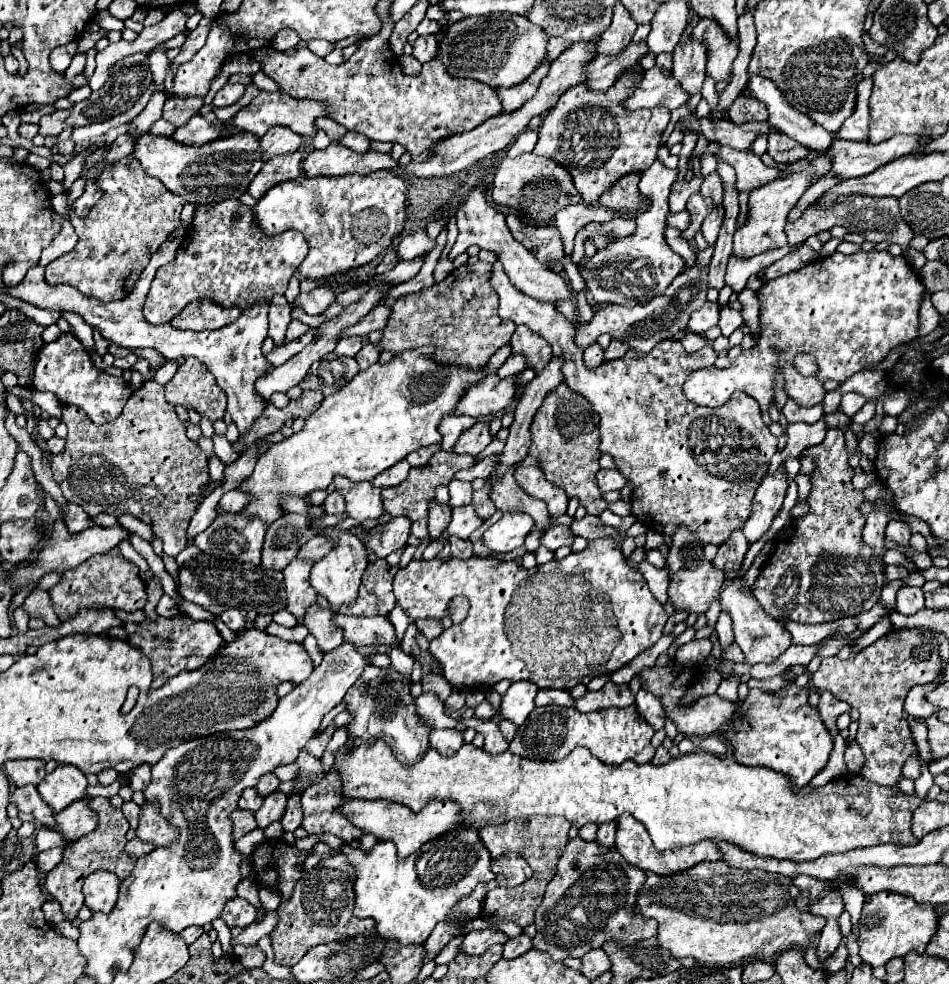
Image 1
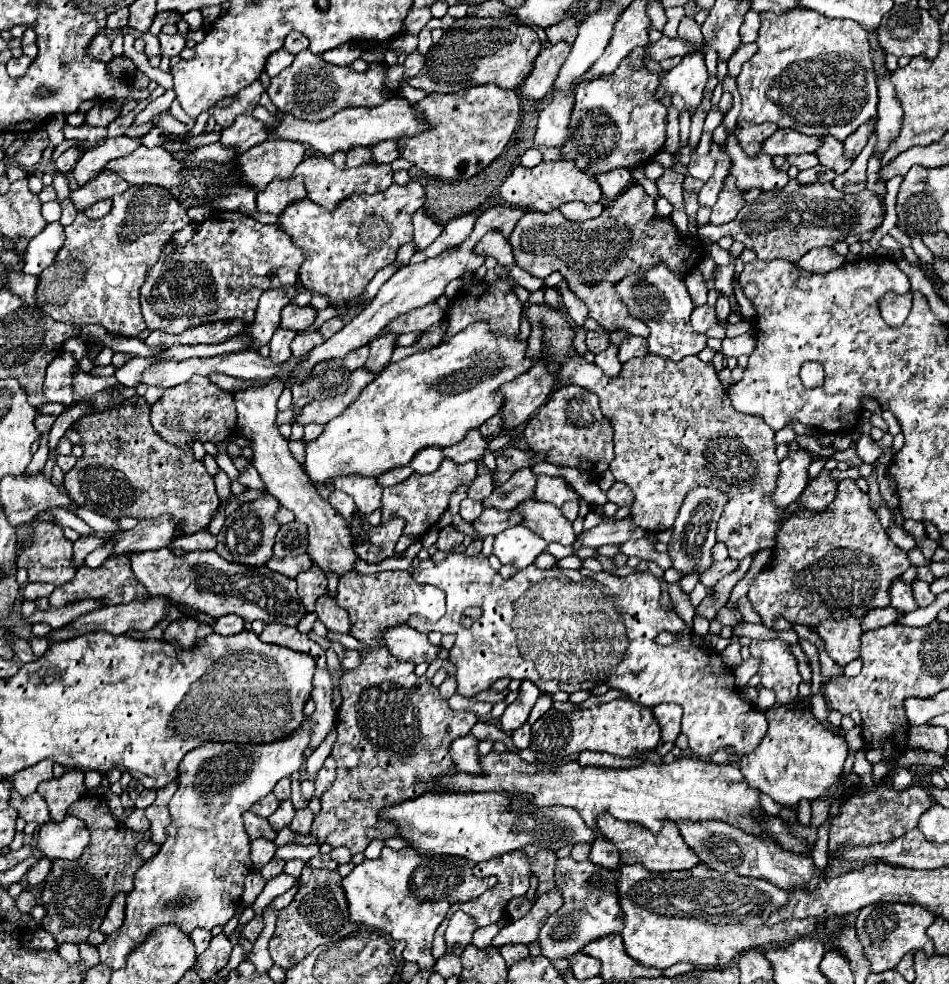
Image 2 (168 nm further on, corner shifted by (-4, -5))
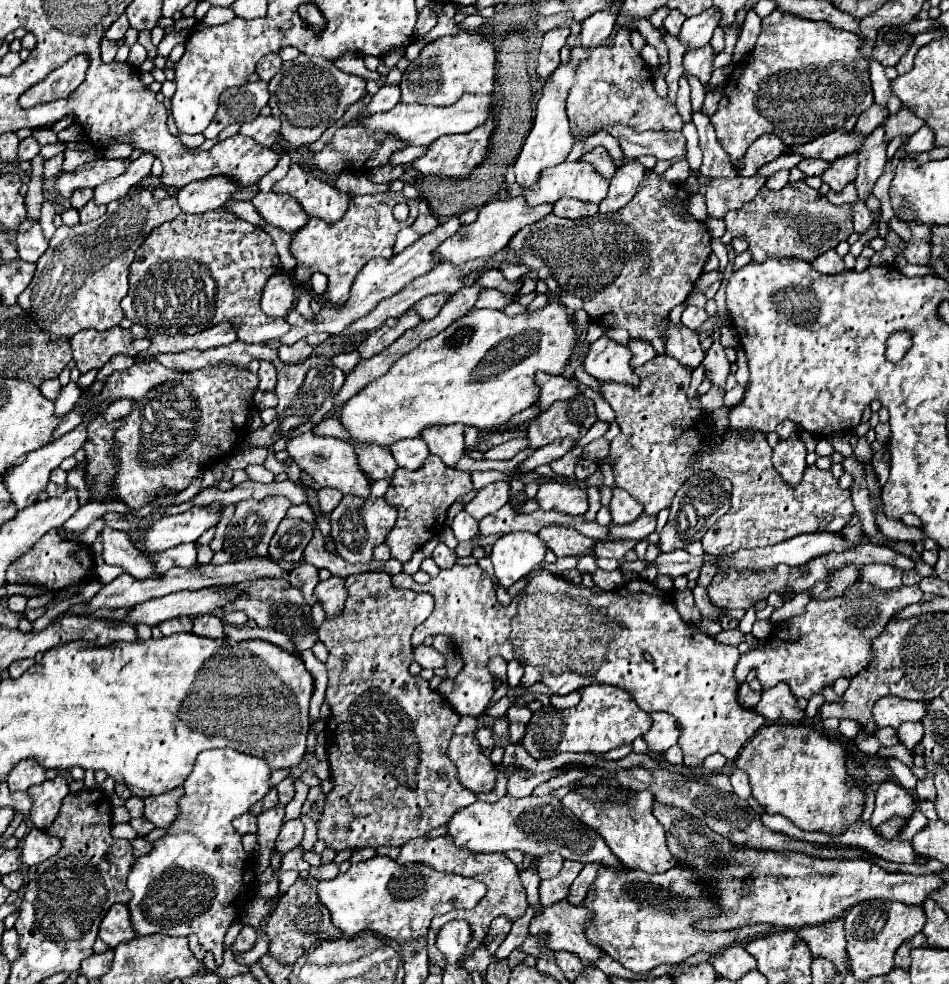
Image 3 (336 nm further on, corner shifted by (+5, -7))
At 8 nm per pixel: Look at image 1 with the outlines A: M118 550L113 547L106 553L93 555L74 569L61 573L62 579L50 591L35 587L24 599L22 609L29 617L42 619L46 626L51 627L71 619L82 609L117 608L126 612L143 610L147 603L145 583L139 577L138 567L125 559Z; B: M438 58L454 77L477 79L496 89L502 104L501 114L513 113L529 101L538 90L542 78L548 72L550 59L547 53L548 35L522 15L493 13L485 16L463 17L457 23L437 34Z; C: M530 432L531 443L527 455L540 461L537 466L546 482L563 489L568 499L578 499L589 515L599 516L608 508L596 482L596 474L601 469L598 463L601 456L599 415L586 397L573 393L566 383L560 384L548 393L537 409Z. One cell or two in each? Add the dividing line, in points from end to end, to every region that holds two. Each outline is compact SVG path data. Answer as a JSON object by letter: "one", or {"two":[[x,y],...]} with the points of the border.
{"A":{"two":[[49,591],[52,608],[60,621]]},"B":{"two":[[549,59],[544,60],[519,84],[495,88]]},"C":"one"}

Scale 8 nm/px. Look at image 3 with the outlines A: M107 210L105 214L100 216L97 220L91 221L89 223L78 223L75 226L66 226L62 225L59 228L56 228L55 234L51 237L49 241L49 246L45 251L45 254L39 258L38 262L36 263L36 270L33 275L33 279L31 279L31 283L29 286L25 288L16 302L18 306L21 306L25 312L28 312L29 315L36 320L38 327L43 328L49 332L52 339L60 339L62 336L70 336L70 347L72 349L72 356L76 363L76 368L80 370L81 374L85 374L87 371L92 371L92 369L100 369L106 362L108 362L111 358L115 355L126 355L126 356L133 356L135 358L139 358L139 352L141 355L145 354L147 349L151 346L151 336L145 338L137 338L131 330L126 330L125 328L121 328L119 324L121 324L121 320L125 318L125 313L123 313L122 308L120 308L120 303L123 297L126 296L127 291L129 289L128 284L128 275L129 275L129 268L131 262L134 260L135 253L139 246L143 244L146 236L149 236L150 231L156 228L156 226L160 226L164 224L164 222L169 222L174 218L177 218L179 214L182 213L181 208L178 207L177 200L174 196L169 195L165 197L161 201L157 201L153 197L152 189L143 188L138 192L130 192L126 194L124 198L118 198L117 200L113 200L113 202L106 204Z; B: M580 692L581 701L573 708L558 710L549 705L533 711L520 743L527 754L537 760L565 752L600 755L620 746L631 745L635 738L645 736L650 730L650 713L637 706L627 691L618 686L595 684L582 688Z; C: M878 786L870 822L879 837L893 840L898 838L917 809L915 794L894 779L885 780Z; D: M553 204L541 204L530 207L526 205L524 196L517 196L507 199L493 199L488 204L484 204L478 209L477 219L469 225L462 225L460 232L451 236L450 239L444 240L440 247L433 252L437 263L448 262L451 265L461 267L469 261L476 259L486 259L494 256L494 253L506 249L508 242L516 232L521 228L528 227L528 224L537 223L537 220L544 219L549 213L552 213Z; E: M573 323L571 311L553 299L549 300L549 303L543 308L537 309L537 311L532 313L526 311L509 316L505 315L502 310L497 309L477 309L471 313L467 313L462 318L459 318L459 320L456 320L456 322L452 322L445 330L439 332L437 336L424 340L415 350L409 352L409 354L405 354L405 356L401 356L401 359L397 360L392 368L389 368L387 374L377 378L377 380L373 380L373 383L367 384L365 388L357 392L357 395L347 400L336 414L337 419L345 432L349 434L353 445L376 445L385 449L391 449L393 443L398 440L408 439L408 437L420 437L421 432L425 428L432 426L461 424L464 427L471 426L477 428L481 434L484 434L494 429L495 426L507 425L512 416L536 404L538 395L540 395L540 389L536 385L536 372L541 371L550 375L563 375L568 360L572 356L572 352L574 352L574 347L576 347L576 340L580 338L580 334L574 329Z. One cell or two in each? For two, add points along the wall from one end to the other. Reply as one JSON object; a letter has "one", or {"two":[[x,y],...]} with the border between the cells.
{"A":{"two":[[118,326],[114,325],[104,330],[87,328],[77,331],[70,337]]},"B":"one","C":{"two":[[908,819],[901,817],[886,819],[874,828]]},"D":"one","E":"one"}

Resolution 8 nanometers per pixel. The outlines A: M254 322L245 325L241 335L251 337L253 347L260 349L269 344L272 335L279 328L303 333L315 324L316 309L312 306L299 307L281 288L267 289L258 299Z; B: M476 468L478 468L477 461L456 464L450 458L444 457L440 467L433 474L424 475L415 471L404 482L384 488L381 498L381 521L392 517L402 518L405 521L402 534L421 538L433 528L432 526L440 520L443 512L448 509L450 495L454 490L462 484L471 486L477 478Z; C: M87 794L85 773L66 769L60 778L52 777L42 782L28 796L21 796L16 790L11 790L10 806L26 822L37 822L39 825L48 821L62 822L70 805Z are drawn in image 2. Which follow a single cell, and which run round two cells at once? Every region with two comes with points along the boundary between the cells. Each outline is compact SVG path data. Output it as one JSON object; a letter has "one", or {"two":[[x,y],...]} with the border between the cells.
{"A":{"two":[[291,302],[282,309],[280,326]]},"B":"one","C":{"two":[[35,790],[47,804],[48,815],[51,820]]}}

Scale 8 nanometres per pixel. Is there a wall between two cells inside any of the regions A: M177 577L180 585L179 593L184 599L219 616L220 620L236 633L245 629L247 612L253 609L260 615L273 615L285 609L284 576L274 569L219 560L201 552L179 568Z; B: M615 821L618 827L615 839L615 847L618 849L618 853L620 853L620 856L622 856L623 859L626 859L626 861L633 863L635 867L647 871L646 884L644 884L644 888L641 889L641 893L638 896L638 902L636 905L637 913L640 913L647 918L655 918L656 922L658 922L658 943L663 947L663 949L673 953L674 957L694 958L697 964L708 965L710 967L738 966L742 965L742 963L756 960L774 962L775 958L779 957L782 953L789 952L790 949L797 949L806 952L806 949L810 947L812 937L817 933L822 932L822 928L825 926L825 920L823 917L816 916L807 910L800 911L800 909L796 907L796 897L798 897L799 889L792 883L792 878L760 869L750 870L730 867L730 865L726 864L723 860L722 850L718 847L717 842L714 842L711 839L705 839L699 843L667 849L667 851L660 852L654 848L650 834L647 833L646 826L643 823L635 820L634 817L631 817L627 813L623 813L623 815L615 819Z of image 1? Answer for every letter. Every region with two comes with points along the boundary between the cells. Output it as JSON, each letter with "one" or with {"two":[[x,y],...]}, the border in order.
{"A":{"two":[[247,611],[243,608],[233,607],[224,610],[219,616]]},"B":{"two":[[722,860],[704,860],[685,870],[671,874],[647,872]]}}

